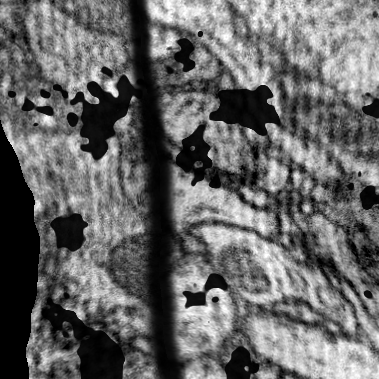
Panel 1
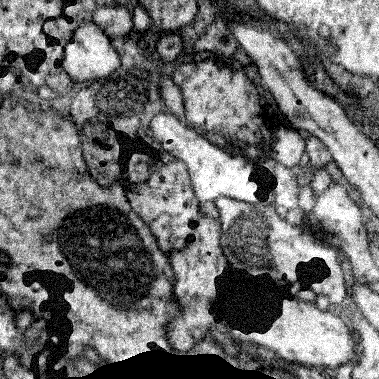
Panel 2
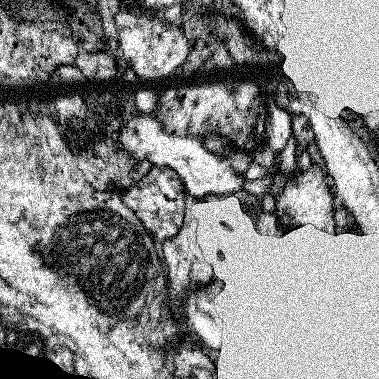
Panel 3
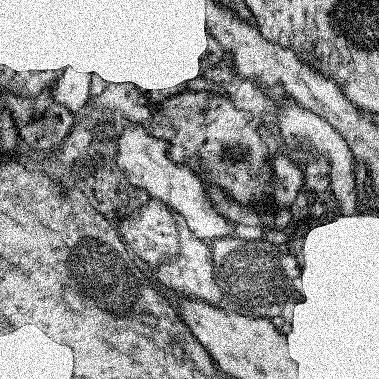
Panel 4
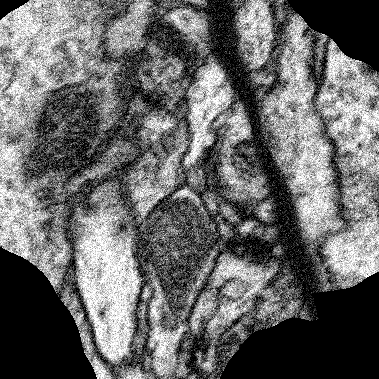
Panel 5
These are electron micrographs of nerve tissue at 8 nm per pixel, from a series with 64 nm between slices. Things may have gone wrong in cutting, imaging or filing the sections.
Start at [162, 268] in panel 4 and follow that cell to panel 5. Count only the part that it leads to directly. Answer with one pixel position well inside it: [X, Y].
[162, 171]

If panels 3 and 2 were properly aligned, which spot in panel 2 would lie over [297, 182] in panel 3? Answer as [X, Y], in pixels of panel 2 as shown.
[319, 194]

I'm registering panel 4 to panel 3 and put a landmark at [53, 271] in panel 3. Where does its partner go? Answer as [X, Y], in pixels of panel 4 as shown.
[61, 289]

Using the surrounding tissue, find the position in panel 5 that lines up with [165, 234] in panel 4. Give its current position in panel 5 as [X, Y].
[164, 146]

